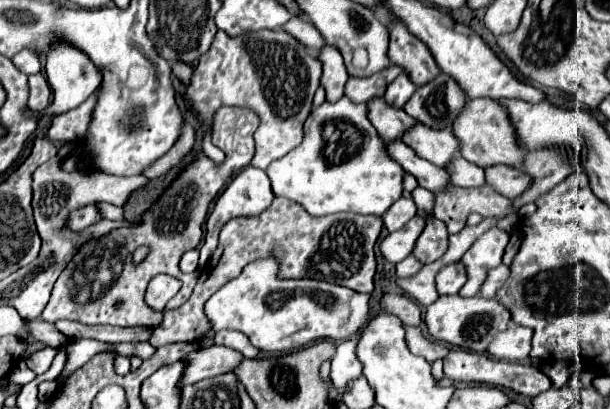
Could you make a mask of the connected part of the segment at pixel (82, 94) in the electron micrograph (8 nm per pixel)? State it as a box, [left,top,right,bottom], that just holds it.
[26,43,100,118]

